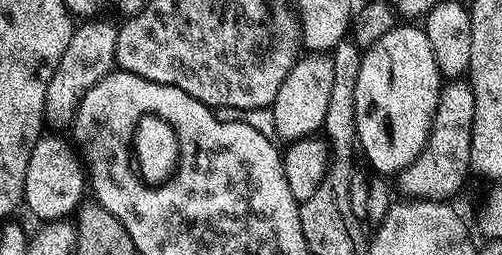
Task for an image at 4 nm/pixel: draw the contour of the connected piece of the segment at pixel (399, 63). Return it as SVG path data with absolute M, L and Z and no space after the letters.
M423 27L390 29L374 46L370 46L362 55L362 70L358 70L356 87L356 138L358 148L376 167L380 174L398 174L418 156L428 140L432 128L432 119L440 101L442 77L438 62L434 62L434 50L430 50L430 38L426 38Z

